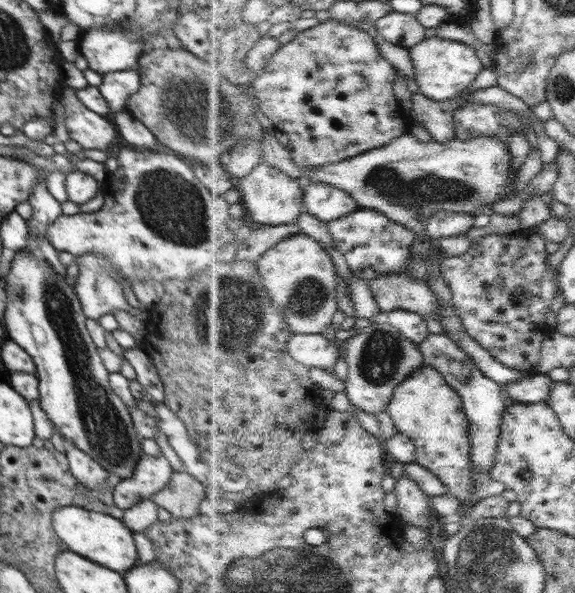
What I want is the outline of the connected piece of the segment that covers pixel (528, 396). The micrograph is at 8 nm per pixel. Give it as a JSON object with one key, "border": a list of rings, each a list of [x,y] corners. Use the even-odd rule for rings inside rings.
{"border":[[[539,373],[533,375],[532,378],[526,380],[518,380],[518,382],[508,382],[506,391],[514,402],[520,403],[537,403],[540,401],[550,402],[552,397],[552,378],[547,373]]]}

